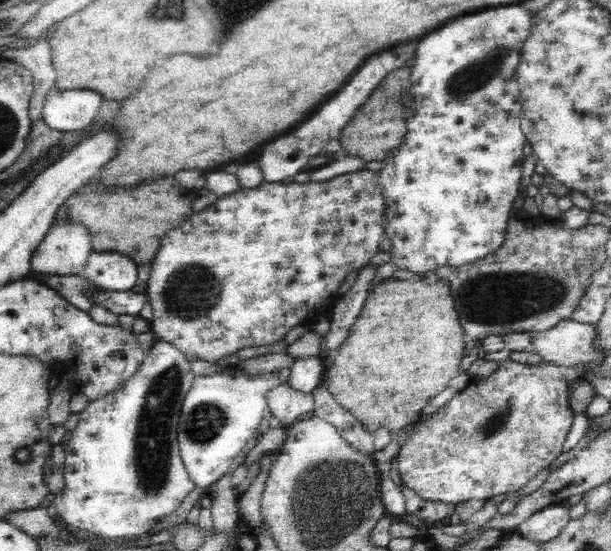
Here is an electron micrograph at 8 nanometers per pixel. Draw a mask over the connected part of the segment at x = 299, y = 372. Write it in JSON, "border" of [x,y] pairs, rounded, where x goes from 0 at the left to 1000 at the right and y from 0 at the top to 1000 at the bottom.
{"border":[[[488,648],[476,664],[471,699],[484,708],[511,715],[517,701],[529,697],[530,672],[529,653],[520,648]]]}

